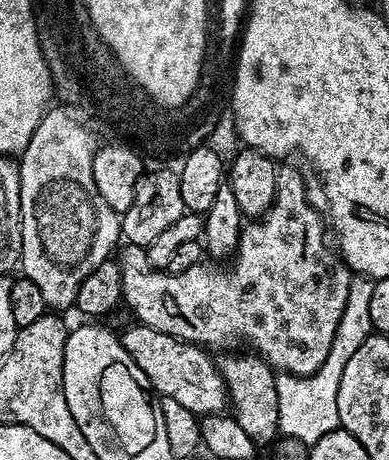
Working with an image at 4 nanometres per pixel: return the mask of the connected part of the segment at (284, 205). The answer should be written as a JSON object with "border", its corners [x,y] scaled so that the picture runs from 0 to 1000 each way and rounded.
{"border":[[[748,354],[730,359],[738,361],[730,367],[725,361],[707,378],[707,435],[674,472],[622,491],[614,533],[599,552],[604,576],[586,585],[571,585],[563,572],[514,572],[473,593],[434,593],[396,585],[370,535],[334,528],[303,535],[314,661],[337,670],[347,687],[339,691],[355,704],[393,711],[393,720],[424,720],[424,728],[445,728],[488,750],[542,763],[604,763],[612,750],[635,748],[717,811],[781,820],[817,807],[825,789],[835,789],[835,772],[846,772],[846,754],[856,754],[856,737],[897,650],[907,596],[879,559],[856,548],[833,474],[828,480],[817,459],[799,448],[776,380]]]}

